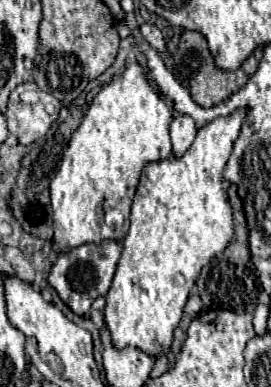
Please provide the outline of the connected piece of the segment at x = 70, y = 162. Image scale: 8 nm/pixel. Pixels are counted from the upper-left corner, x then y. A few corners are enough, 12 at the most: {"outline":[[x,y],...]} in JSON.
{"outline":[[128,63],[50,183],[60,251],[116,237],[172,105]]}

